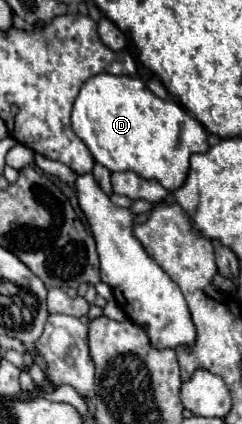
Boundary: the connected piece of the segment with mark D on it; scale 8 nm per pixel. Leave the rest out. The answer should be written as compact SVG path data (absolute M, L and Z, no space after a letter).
M100 73L90 77L76 97L72 109L72 129L86 143L92 157L110 171L134 171L144 179L156 179L168 191L178 189L188 175L188 159L194 153L208 151L206 129L182 105L156 97L138 77Z

